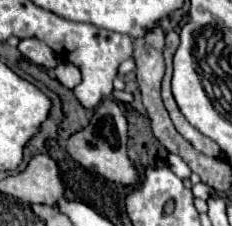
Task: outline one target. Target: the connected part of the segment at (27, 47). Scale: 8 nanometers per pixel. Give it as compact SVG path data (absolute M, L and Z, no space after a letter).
M36 38L20 40L18 50L26 60L30 60L42 68L56 68L56 64L58 64L58 56L54 54L54 50Z

